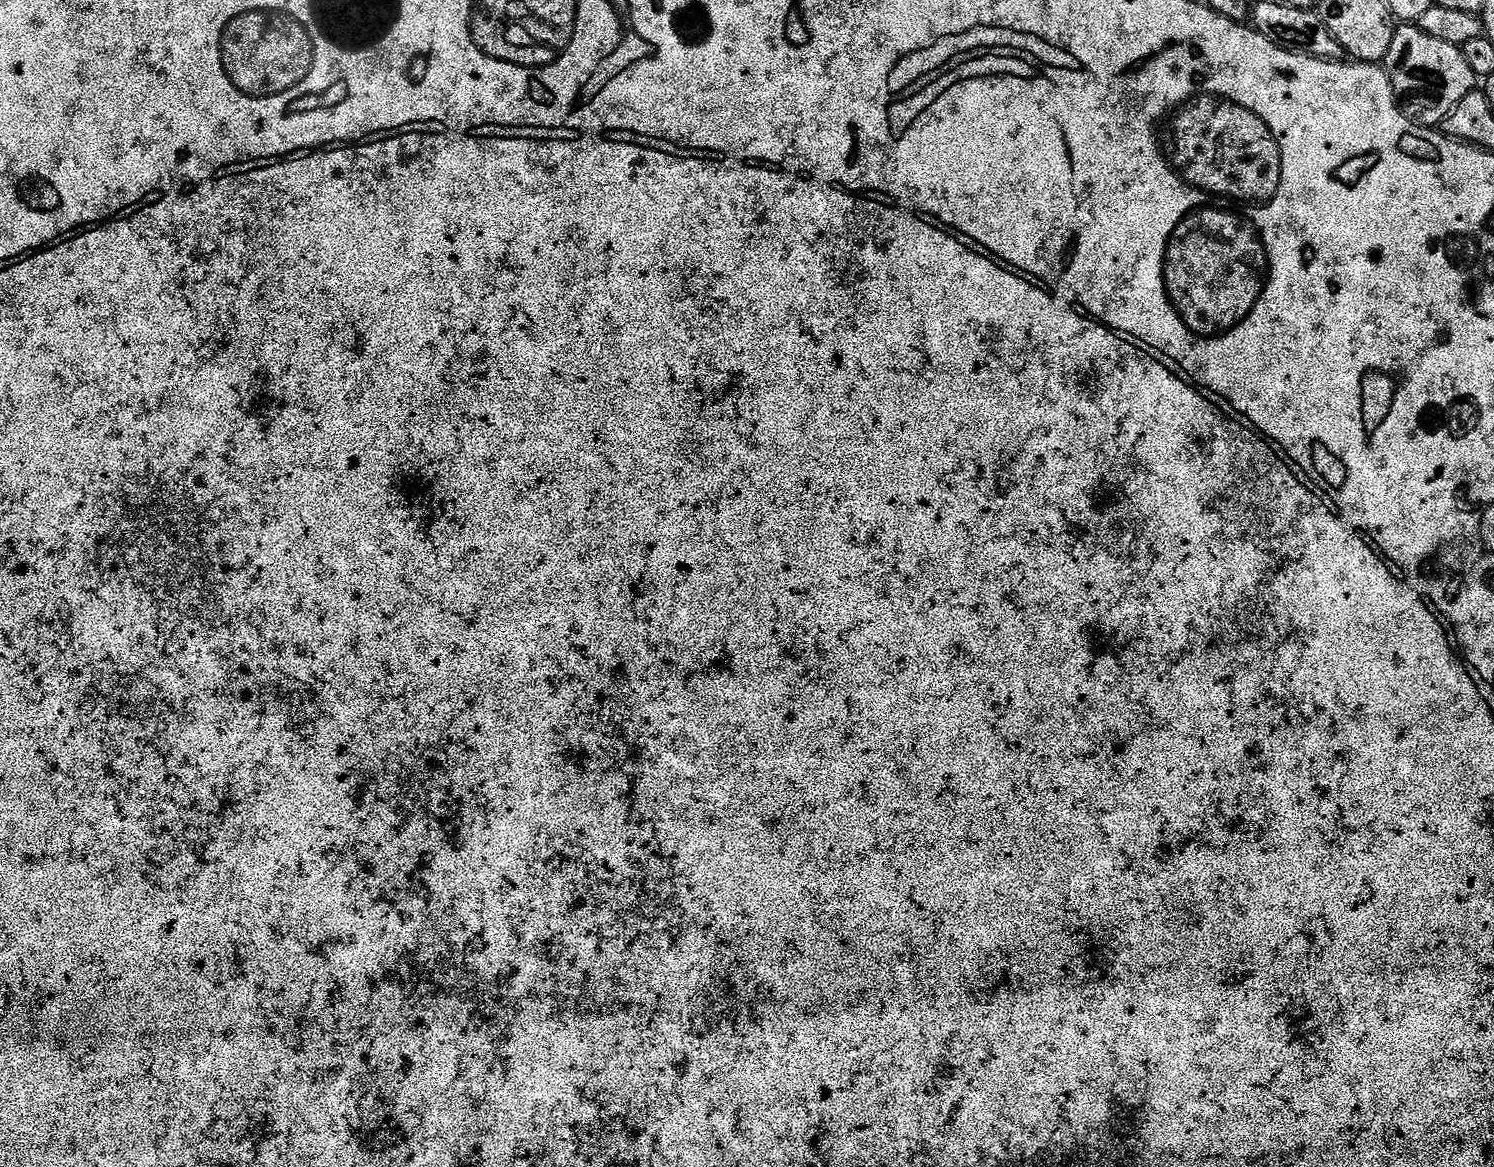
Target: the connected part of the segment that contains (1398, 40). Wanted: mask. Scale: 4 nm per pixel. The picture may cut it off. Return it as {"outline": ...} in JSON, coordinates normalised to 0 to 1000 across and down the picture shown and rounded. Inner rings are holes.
{"outline":[[[945,19],[935,23],[925,57],[934,78],[938,94],[948,106],[954,108],[966,107],[971,94],[973,94],[973,91],[976,91],[976,87],[979,87],[979,84],[986,79],[989,72],[989,66],[984,60],[979,41],[957,33],[957,29]]]}

